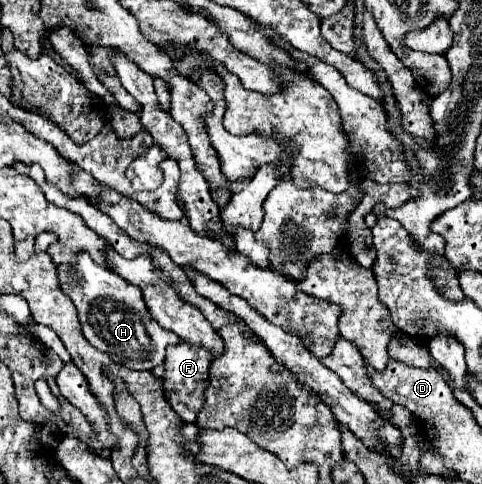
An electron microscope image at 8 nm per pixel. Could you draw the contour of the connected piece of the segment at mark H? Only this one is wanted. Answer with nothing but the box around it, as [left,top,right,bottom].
[57,252,179,370]

